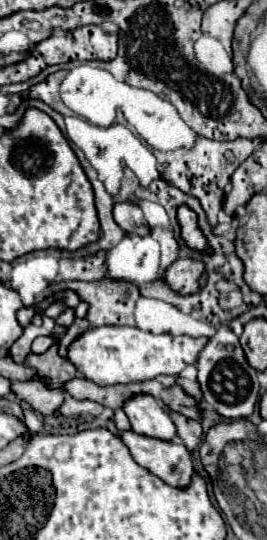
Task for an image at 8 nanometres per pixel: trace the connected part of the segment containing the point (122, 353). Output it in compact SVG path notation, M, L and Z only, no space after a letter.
M103 326L91 328L69 346L69 360L95 384L131 384L153 380L161 374L177 376L189 364L195 364L197 354L203 350L209 338L151 334L129 326Z

